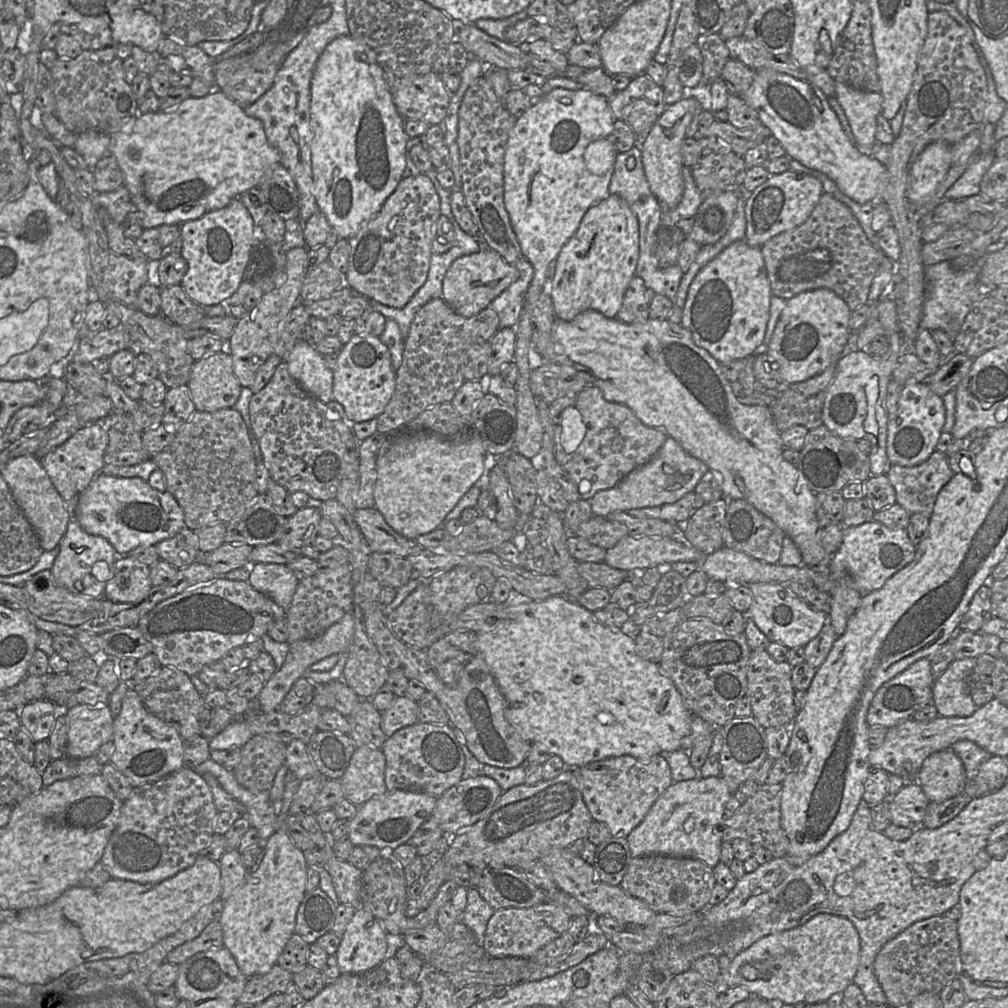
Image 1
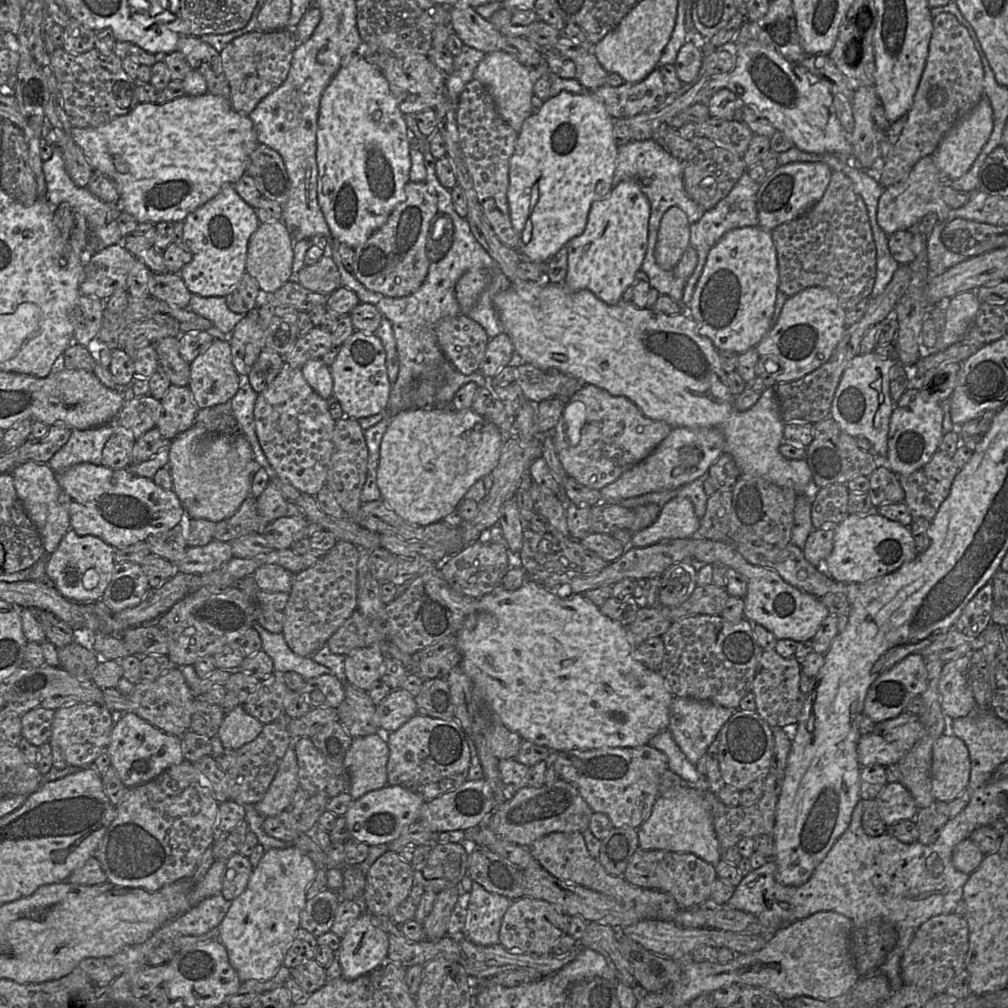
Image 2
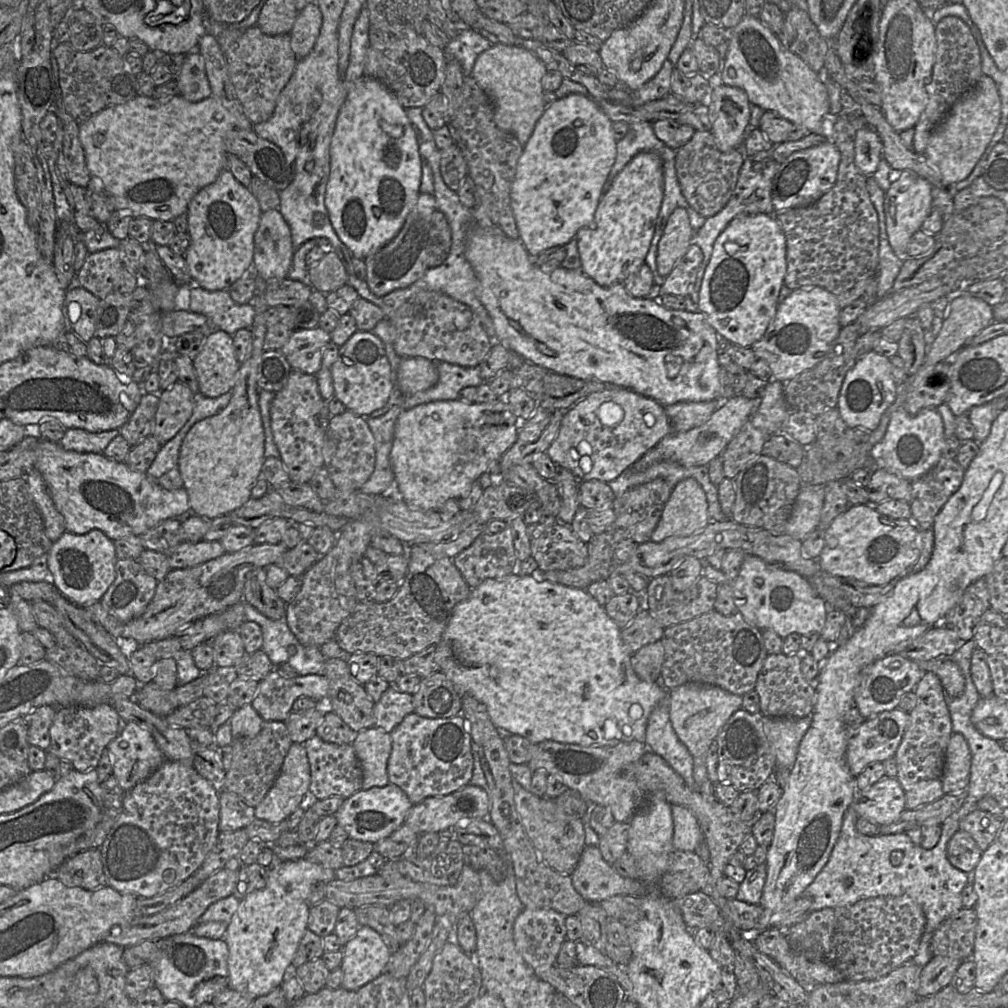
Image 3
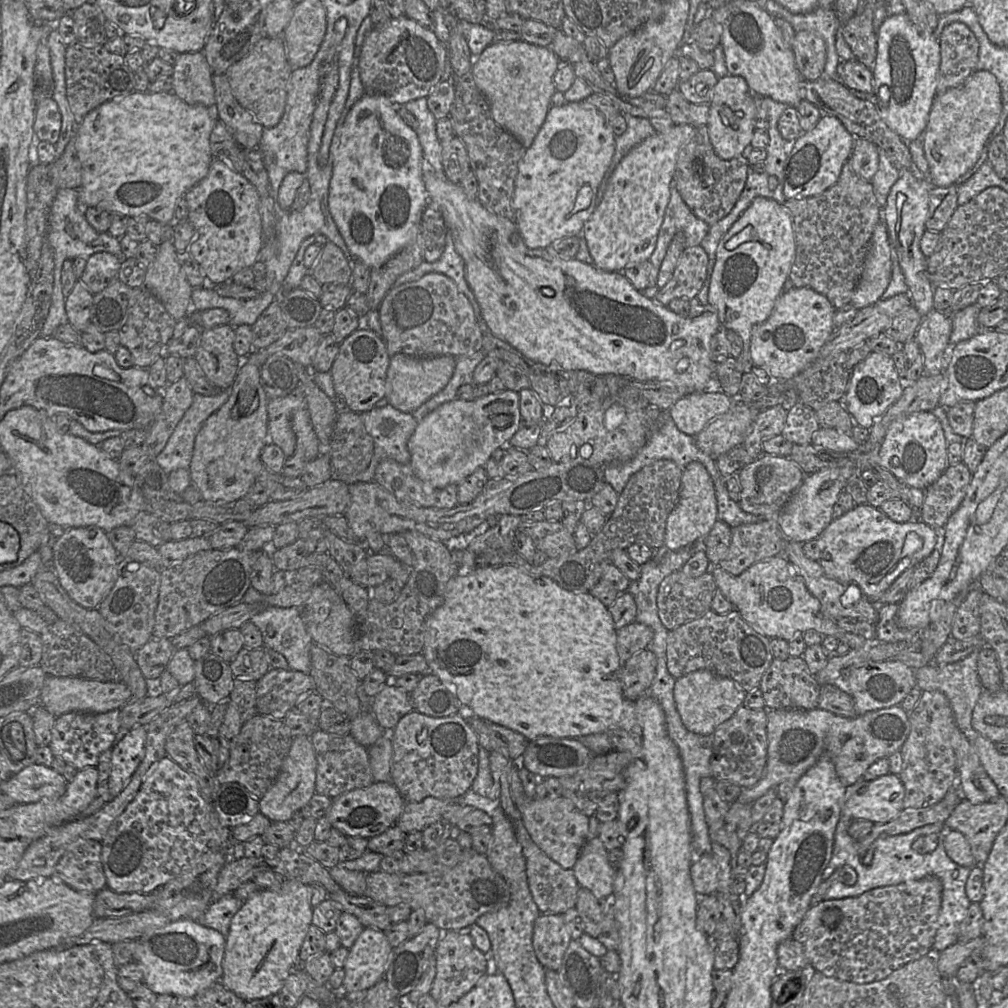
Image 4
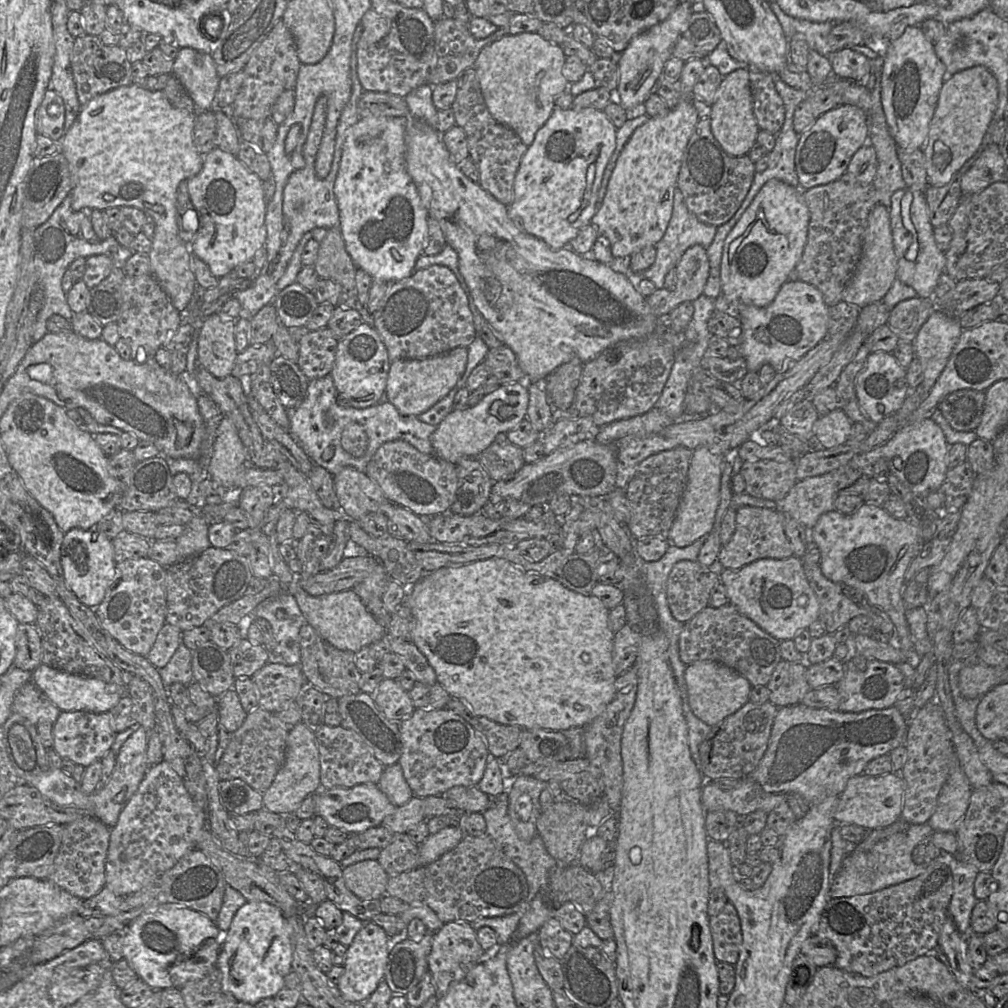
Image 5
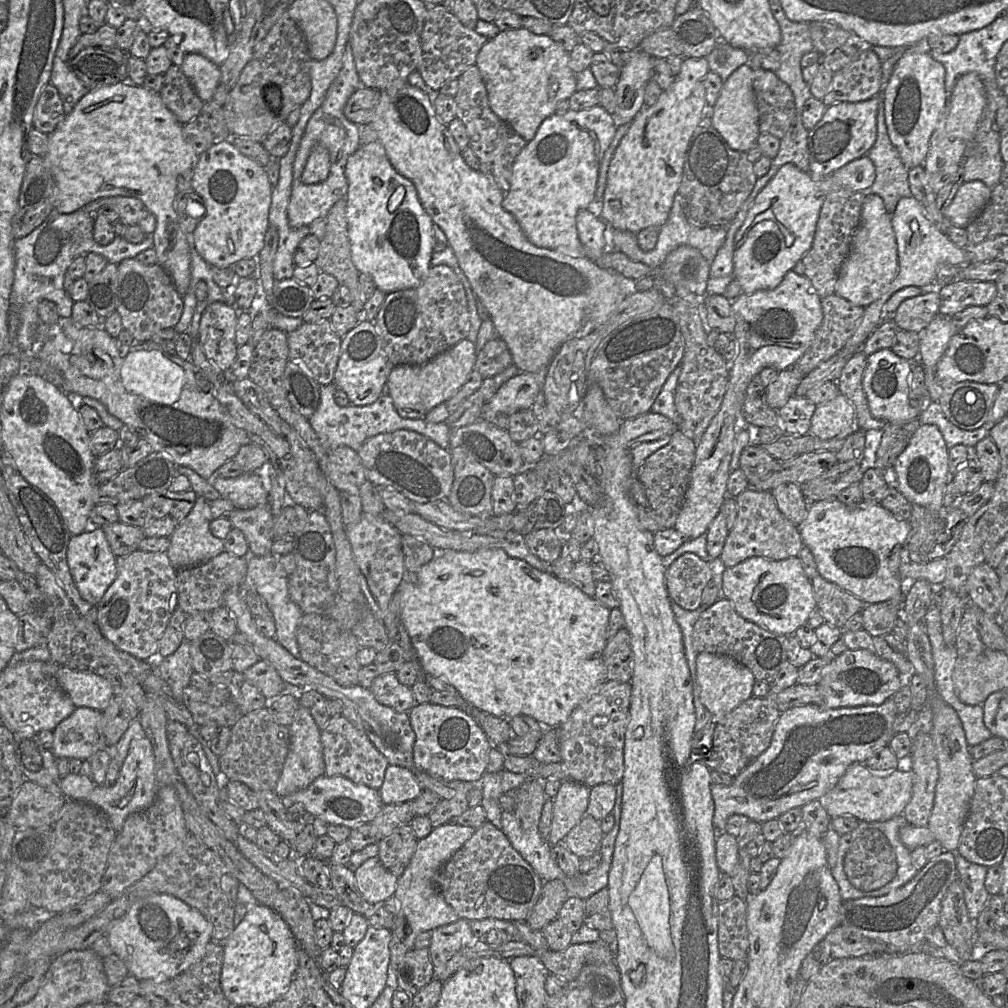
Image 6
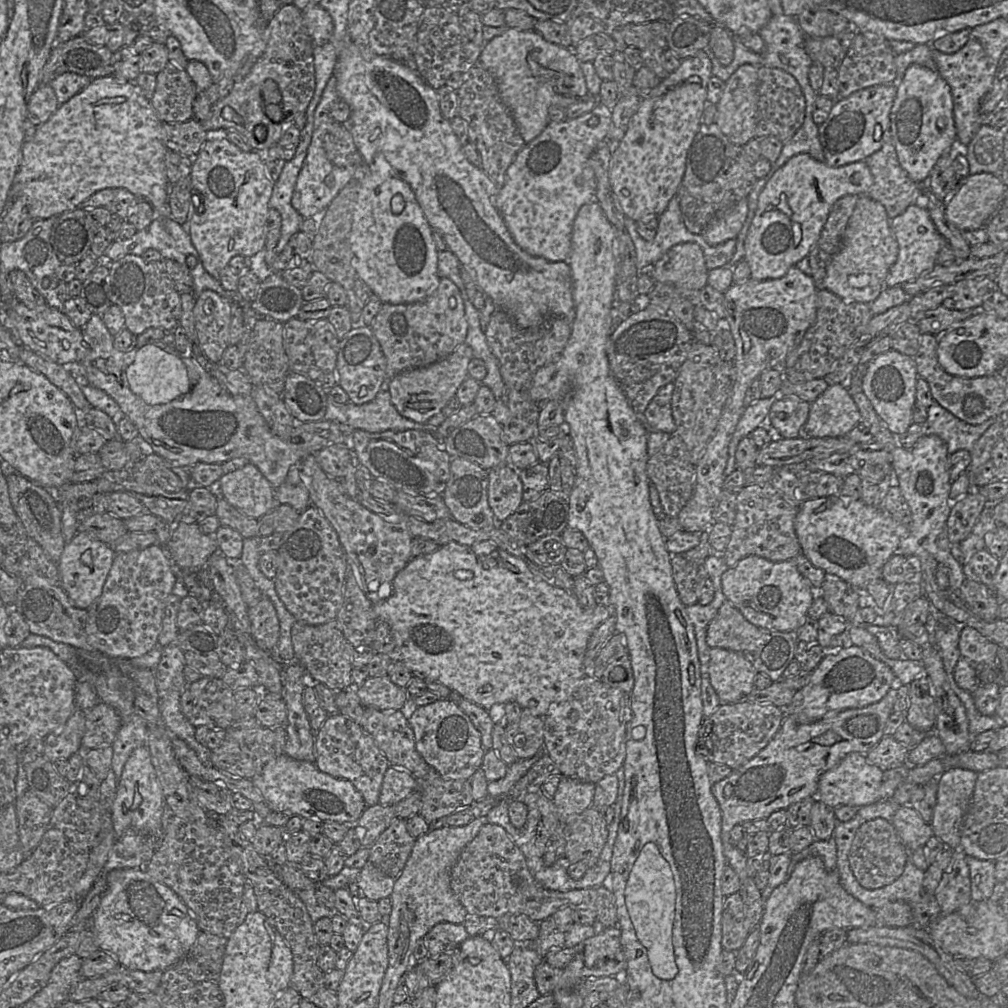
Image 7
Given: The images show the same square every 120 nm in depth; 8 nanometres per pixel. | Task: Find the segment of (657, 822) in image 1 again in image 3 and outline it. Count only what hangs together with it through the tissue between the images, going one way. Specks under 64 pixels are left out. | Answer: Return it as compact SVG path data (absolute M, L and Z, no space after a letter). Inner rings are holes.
M673 804L672 816L674 849L696 852L704 841L704 834L694 813L686 806Z

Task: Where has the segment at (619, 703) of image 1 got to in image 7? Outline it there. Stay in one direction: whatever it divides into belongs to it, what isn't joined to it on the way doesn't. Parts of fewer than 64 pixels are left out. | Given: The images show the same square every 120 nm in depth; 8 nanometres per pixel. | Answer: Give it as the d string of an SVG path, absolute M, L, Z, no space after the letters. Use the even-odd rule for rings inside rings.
M481 541L473 545L449 542L439 546L432 553L411 558L408 564L396 574L392 585L392 594L387 599L373 604L373 609L378 620L386 621L392 628L396 647L391 654L395 655L395 660L403 661L413 674L419 675L423 679L432 679L442 683L453 692L480 705L487 711L494 704L515 702L522 709L529 709L532 715L544 717L550 707L565 701L586 675L584 657L590 636L611 615L611 608L600 604L597 604L593 609L583 609L572 592L552 585L535 575L524 560L511 555L491 541Z

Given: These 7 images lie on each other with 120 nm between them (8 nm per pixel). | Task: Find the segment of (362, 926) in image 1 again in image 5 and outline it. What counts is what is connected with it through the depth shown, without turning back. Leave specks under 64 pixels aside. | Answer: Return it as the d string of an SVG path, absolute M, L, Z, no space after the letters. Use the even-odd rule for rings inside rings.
M367 922L347 949L344 973L338 983L338 989L345 999L361 1003L375 991L379 982L384 979L389 953L390 938L385 930L374 922Z

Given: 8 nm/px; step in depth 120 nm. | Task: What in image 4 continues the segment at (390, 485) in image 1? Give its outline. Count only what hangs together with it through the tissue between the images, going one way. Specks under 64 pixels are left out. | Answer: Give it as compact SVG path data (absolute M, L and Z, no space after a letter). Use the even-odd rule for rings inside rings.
M509 389L489 393L476 400L454 399L443 403L418 422L407 444L410 453L409 465L419 479L435 488L444 488L449 484L458 485L477 468L484 467L496 449L509 443L518 431L521 421L519 392Z

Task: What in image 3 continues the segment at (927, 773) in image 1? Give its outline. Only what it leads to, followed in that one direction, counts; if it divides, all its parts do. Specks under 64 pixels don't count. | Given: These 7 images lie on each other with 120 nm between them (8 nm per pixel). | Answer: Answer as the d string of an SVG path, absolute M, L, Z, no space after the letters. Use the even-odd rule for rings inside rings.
M953 733L945 752L942 789L945 795L965 792L970 781L971 753L965 738Z

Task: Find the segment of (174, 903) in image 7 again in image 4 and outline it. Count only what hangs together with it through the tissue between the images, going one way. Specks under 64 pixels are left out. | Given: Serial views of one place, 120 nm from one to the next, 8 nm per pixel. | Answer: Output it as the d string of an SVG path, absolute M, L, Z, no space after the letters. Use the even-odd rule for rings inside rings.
M191 919L172 921L163 927L146 931L136 941L135 961L140 963L144 972L144 983L154 993L168 994L187 998L195 998L217 981L223 975L226 937L219 931L205 927L200 922Z

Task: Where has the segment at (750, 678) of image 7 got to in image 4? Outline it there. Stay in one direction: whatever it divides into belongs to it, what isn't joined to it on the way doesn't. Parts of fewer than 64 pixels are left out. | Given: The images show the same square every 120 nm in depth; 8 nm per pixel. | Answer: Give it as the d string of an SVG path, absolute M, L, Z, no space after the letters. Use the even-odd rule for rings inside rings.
M706 669L690 672L676 680L674 700L685 728L699 735L712 735L743 704L747 692L734 680Z

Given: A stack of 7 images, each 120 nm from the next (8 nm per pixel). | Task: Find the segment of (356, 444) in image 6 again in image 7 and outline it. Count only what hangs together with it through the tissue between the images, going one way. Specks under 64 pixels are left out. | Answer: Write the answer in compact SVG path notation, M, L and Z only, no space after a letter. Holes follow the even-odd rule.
M380 390L372 401L361 405L350 401L344 404L335 403L331 397L327 396L326 413L323 419L337 422L348 438L349 445L351 434L356 429L370 433L409 429L433 432L433 429L436 429L427 423L417 423L400 415L391 402L390 392L384 390Z

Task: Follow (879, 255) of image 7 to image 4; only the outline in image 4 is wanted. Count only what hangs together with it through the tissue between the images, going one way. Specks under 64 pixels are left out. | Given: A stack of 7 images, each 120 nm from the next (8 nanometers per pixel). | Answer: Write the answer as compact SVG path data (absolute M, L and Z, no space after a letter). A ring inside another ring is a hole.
M885 219L874 228L863 271L850 303L857 309L881 299L892 274L891 249Z

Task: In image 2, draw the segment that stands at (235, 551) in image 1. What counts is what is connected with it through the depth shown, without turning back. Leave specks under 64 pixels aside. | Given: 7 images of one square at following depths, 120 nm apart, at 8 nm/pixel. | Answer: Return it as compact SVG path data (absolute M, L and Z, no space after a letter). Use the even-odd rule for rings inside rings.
M213 539L204 546L188 546L175 569L186 574L210 573L233 558L231 542Z

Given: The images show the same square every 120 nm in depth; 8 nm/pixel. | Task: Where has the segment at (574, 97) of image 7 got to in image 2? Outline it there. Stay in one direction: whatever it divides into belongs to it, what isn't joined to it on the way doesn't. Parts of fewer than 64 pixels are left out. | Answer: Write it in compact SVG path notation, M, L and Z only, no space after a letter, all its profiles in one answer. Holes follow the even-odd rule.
M501 50L487 54L476 67L473 77L486 87L501 118L519 133L523 122L533 114L533 88L537 81L535 69L522 65L512 55Z

